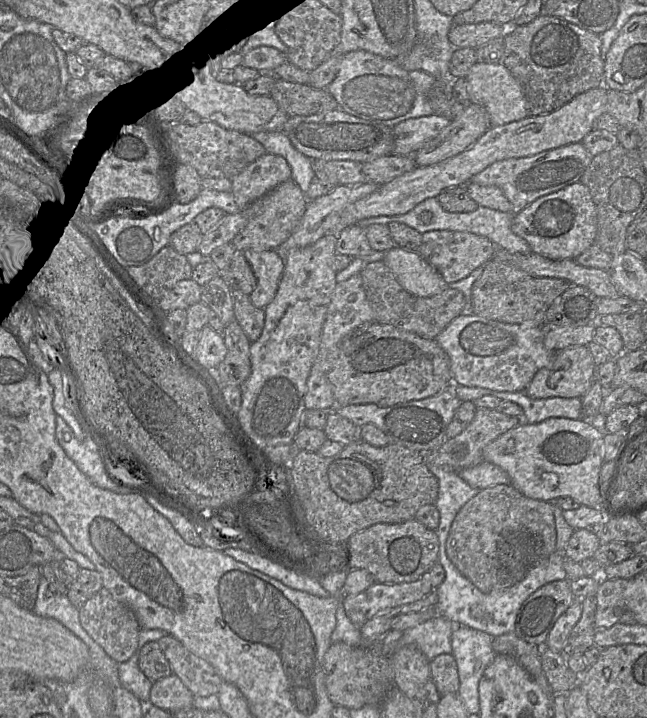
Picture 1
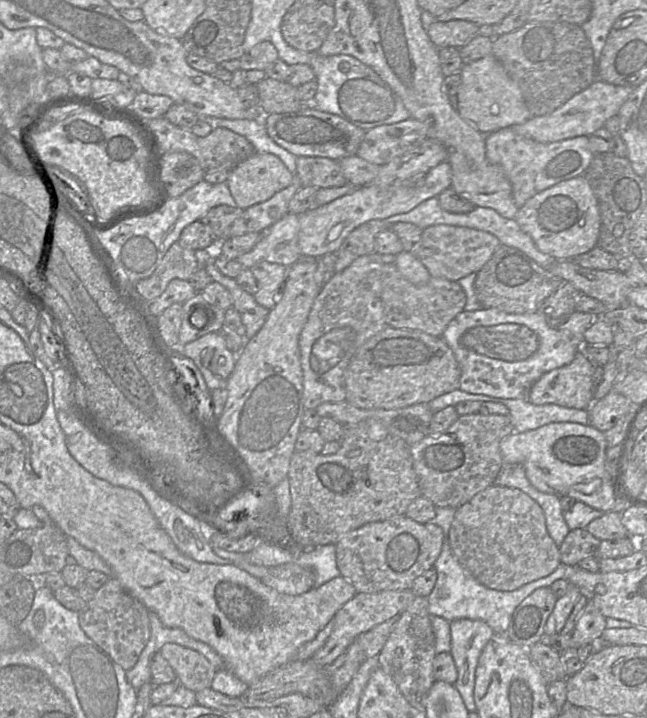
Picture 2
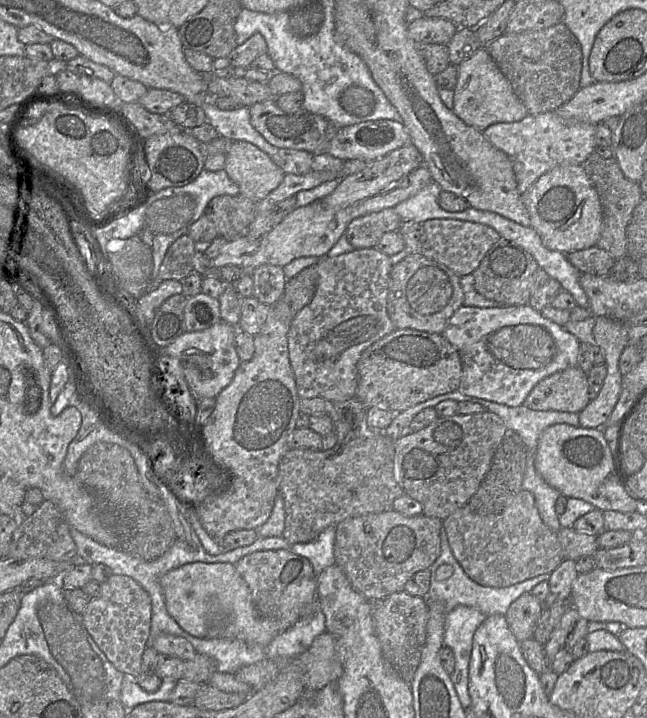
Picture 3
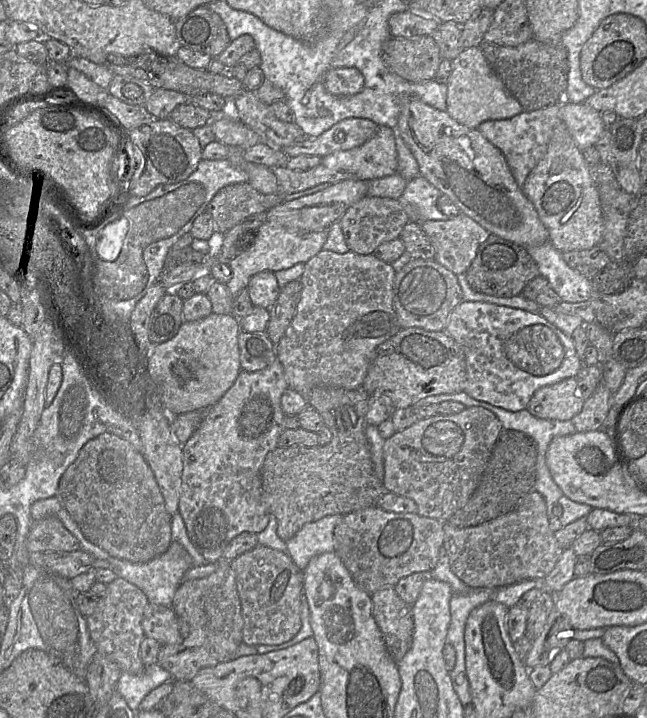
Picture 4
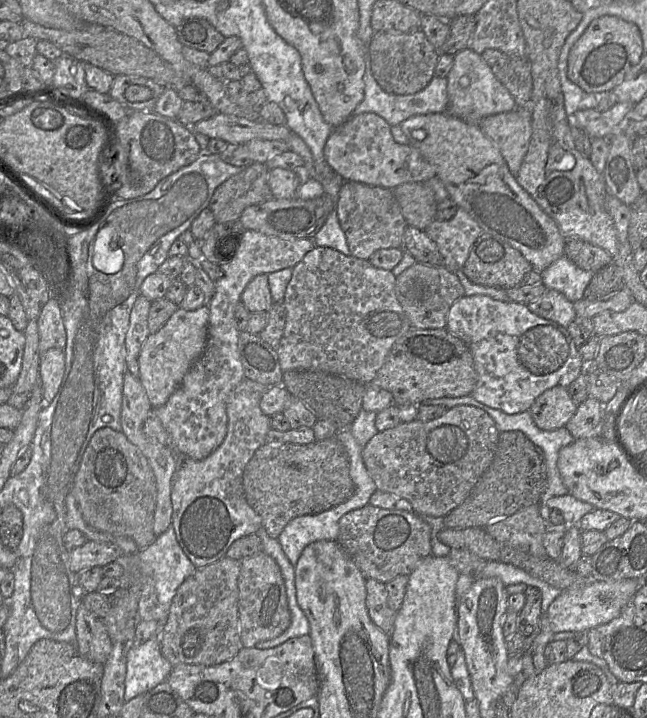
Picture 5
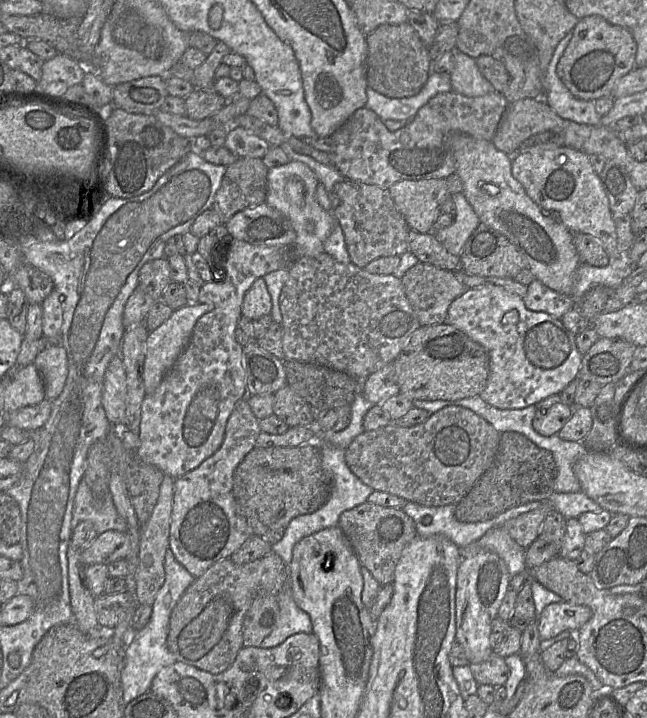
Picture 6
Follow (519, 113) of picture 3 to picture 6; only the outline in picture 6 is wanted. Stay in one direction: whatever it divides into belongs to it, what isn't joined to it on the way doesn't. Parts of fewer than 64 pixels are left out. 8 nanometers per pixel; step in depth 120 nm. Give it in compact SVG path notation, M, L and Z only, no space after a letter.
M455 51L455 66L450 79L452 91L468 97L479 97L495 91L479 71L476 60L463 52Z

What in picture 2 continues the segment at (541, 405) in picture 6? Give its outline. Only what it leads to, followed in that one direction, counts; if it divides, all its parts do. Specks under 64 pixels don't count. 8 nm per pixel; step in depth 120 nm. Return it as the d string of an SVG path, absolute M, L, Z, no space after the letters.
M579 351L573 361L543 374L530 388L527 401L589 410L593 403L592 366Z

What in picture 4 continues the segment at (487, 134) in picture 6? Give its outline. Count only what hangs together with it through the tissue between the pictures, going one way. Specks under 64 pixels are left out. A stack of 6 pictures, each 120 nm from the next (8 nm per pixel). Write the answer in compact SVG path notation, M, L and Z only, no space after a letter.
M378 126L375 135L364 144L350 150L336 151L322 157L320 163L308 170L291 170L287 167L270 168L278 181L278 192L287 195L312 188L322 183L343 180L374 180L391 176L398 171L398 156L394 130L388 126Z

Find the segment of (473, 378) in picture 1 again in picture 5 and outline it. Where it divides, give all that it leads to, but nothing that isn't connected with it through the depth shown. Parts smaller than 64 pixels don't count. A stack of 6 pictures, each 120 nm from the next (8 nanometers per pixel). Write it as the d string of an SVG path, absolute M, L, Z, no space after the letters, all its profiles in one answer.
M464 295L450 307L446 329L463 340L471 350L476 371L472 397L506 414L528 411L543 392L556 386L567 388L586 370L579 347L567 328L532 313L523 303L499 301L486 295Z

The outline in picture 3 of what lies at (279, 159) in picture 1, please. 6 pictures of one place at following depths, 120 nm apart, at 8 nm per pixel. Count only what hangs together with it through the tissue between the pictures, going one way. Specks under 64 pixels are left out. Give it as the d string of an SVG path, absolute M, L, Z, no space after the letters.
M231 141L225 157L227 175L238 186L241 195L254 201L262 200L272 190L277 188L285 176L285 172L272 161L268 154L249 142Z

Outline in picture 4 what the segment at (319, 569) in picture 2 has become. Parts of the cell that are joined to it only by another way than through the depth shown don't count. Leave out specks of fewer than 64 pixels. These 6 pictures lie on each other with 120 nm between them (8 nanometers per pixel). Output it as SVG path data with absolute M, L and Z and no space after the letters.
M333 514L305 524L286 541L289 556L304 570L314 556L335 552L334 530L345 514Z

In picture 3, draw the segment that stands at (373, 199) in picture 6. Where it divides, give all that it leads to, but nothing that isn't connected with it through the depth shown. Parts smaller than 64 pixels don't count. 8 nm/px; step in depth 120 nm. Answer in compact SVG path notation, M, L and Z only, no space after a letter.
M385 208L352 220L345 235L355 249L373 248L384 233L398 231L401 222L394 208Z

